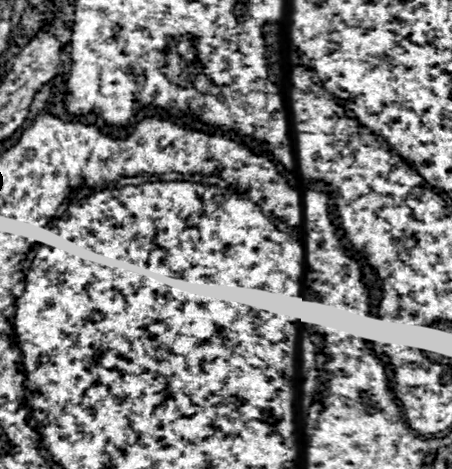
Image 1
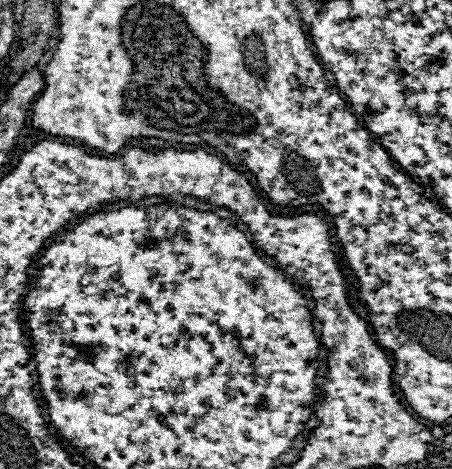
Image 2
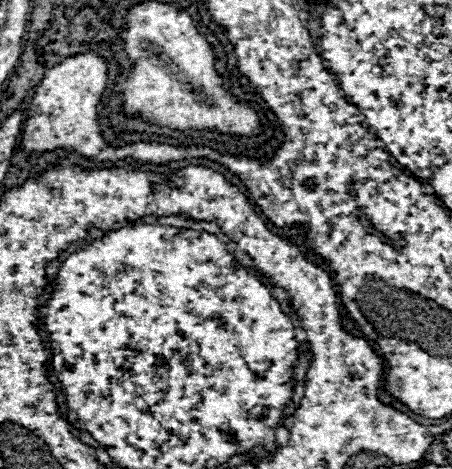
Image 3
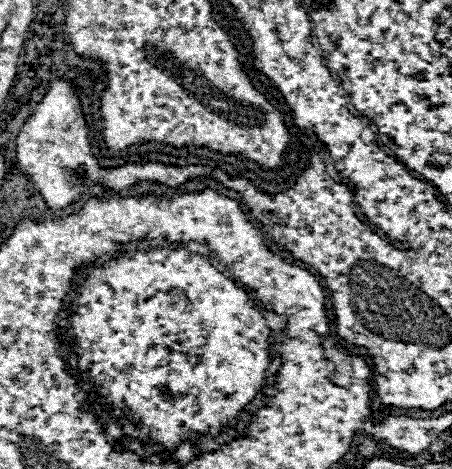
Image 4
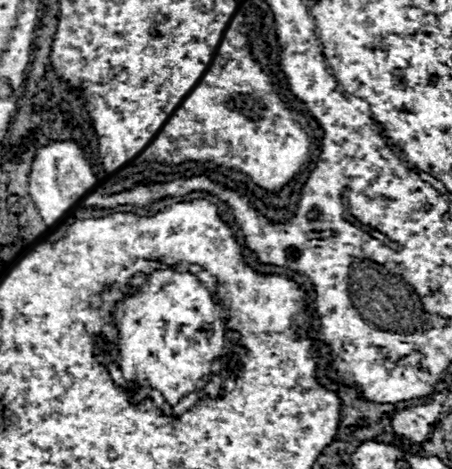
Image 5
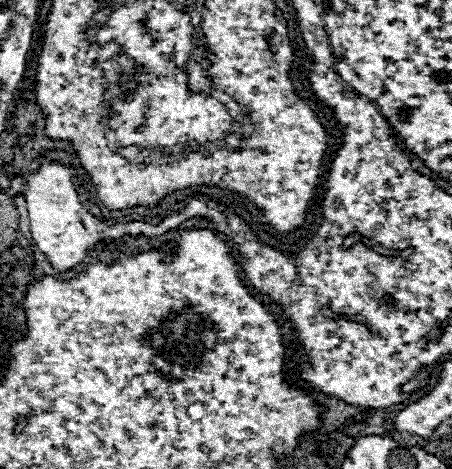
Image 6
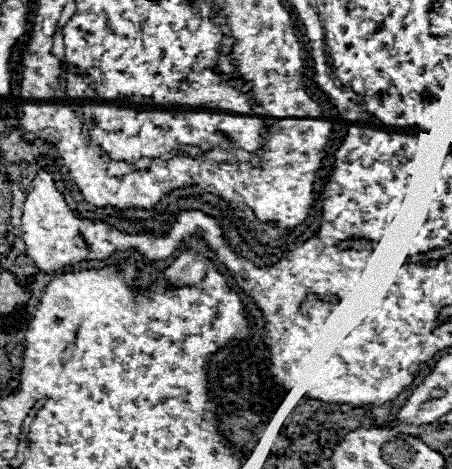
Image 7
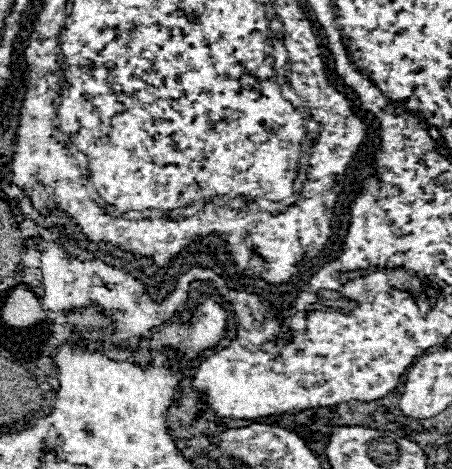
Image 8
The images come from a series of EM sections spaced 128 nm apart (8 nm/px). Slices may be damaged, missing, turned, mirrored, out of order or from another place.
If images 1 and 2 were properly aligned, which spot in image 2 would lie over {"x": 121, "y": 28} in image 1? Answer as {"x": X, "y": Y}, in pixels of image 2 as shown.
{"x": 105, "y": 40}

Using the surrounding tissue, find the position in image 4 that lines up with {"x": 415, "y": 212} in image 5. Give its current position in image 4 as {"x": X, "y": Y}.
{"x": 419, "y": 215}

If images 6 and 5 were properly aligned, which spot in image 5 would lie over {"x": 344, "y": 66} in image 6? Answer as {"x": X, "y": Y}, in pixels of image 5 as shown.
{"x": 338, "y": 61}

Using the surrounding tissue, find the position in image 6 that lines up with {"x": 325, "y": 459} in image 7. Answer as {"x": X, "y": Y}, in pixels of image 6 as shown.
{"x": 322, "y": 463}

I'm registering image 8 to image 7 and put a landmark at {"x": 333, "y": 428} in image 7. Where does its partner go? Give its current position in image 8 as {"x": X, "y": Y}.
{"x": 330, "y": 433}

